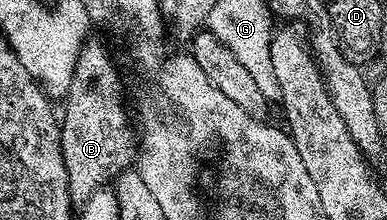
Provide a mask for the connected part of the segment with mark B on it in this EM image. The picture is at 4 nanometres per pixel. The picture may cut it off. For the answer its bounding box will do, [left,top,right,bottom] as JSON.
[60,43,138,198]

